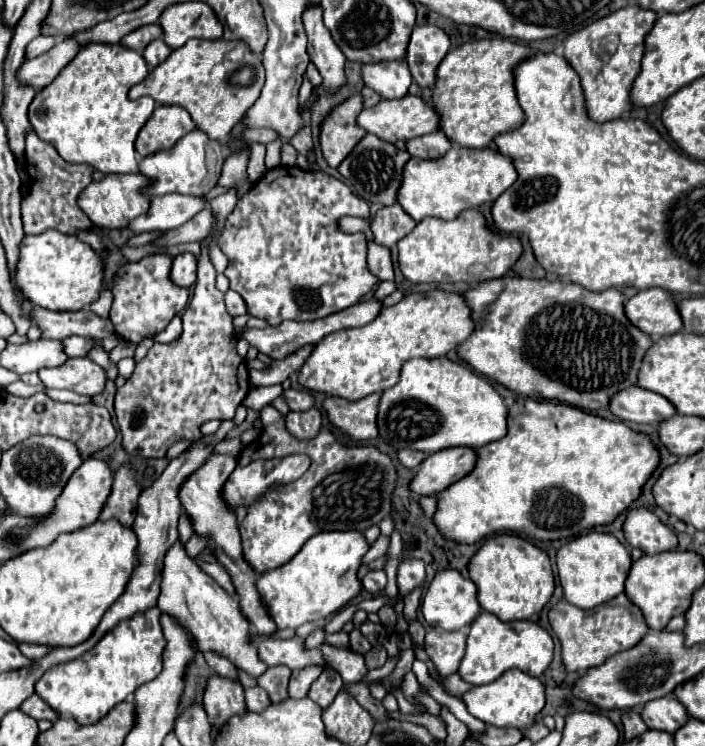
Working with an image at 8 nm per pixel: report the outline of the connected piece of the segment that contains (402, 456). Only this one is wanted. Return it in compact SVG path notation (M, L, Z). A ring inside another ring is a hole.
M401 449L397 453L397 459L401 465L405 465L407 469L415 469L419 465L419 461L423 461L423 457L427 457L425 453L415 453L413 449Z

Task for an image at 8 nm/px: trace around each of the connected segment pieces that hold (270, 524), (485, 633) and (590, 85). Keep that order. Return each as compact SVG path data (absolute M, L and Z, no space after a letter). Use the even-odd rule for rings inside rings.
M265 405L261 409L261 419L263 419L263 433L259 433L255 441L251 441L249 445L245 445L241 449L239 463L241 463L241 459L247 459L245 463L249 463L255 459L273 459L273 457L281 459L285 455L303 453L311 459L311 465L295 483L273 487L263 499L259 499L259 503L251 505L247 511L247 517L245 517L245 525L243 523L239 525L243 559L253 567L255 573L261 575L265 571L285 565L291 557L295 557L295 553L303 547L303 543L317 533L323 533L323 531L365 531L389 515L391 493L393 493L393 487L397 481L397 471L395 471L393 461L385 453L381 453L373 445L347 447L347 445L339 443L335 439L335 435L327 429L321 429L321 433L311 441L299 441L285 429L285 417L281 413L277 413L277 409L273 405Z
M483 611L479 617L471 623L469 635L467 635L467 651L461 661L459 673L465 681L473 685L493 683L497 677L501 677L507 669L517 667L523 673L531 677L539 677L553 661L553 639L551 635L535 621L511 621L505 623L497 619L495 615Z
M627 5L563 39L563 47L565 47L563 57L581 77L585 109L589 119L603 123L603 121L619 119L631 111L631 103L629 103L631 81L635 81L639 73L639 61L643 57L643 41L645 35L651 31L655 19L657 15L651 13L649 9Z

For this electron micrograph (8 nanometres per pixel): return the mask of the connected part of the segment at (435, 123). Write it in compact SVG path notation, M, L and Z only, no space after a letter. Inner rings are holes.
M405 95L405 97L401 97L401 99L381 99L375 107L363 109L363 111L357 115L357 125L359 125L361 129L365 129L367 133L377 135L377 137L383 139L383 141L395 143L395 141L399 141L399 139L407 141L407 139L421 137L421 135L427 135L427 133L439 129L439 119L437 119L435 109L433 109L431 105L427 105L421 97Z

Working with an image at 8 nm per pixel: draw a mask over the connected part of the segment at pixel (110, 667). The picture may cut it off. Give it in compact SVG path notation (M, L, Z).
M157 607L137 613L129 621L121 621L113 631L81 657L55 665L37 683L35 693L61 717L73 717L79 725L91 725L103 719L117 703L125 701L135 689L161 673L161 653L165 637L159 625L161 611Z

